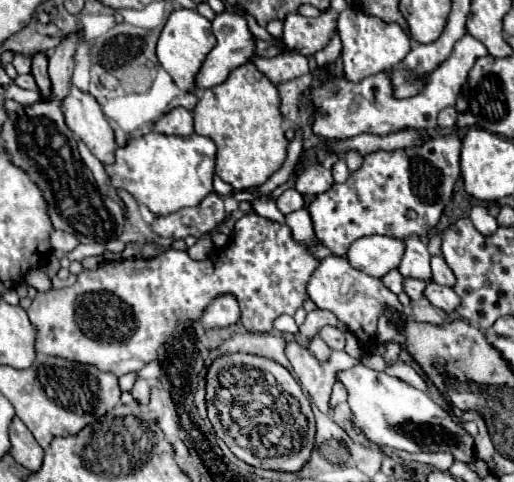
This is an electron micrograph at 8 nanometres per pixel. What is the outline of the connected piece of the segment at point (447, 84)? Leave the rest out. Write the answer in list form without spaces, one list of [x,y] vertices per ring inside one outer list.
[[[465,34],[453,48],[451,56],[441,62],[435,70],[431,70],[423,78],[423,86],[417,96],[411,98],[395,98],[391,72],[379,72],[375,76],[367,76],[361,82],[351,82],[343,76],[335,76],[333,72],[325,72],[325,78],[303,92],[301,106],[307,102],[313,104],[313,134],[321,138],[351,138],[355,134],[371,132],[371,134],[391,134],[403,128],[427,128],[433,130],[437,126],[437,114],[453,106],[461,86],[467,80],[467,74],[479,56],[487,56],[487,48],[475,40],[471,34]]]

